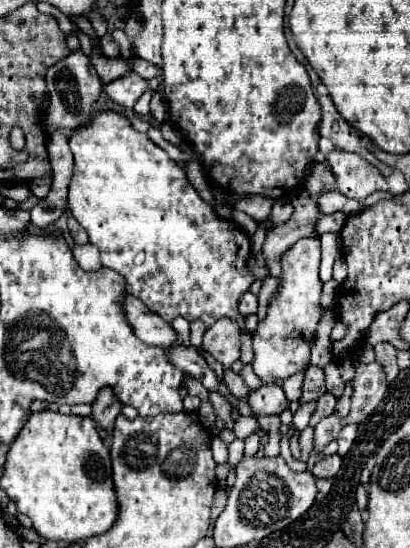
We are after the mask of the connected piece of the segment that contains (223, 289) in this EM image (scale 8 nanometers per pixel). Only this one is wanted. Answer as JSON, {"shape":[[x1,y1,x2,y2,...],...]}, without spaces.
{"shape":[[100,111,92,115,90,125,76,129,70,135,68,145,74,155,68,209,88,231,90,243,100,249,102,265,118,271,126,279,130,295,138,297,152,313,158,313,166,321,182,315,188,321,202,319,206,327,210,327,220,317,232,317,242,325,238,299,254,281,246,267,250,241,242,231,236,233,234,221,216,215,212,205,208,205,192,187,184,169,152,143,146,133,134,131,128,117,116,111]]}

